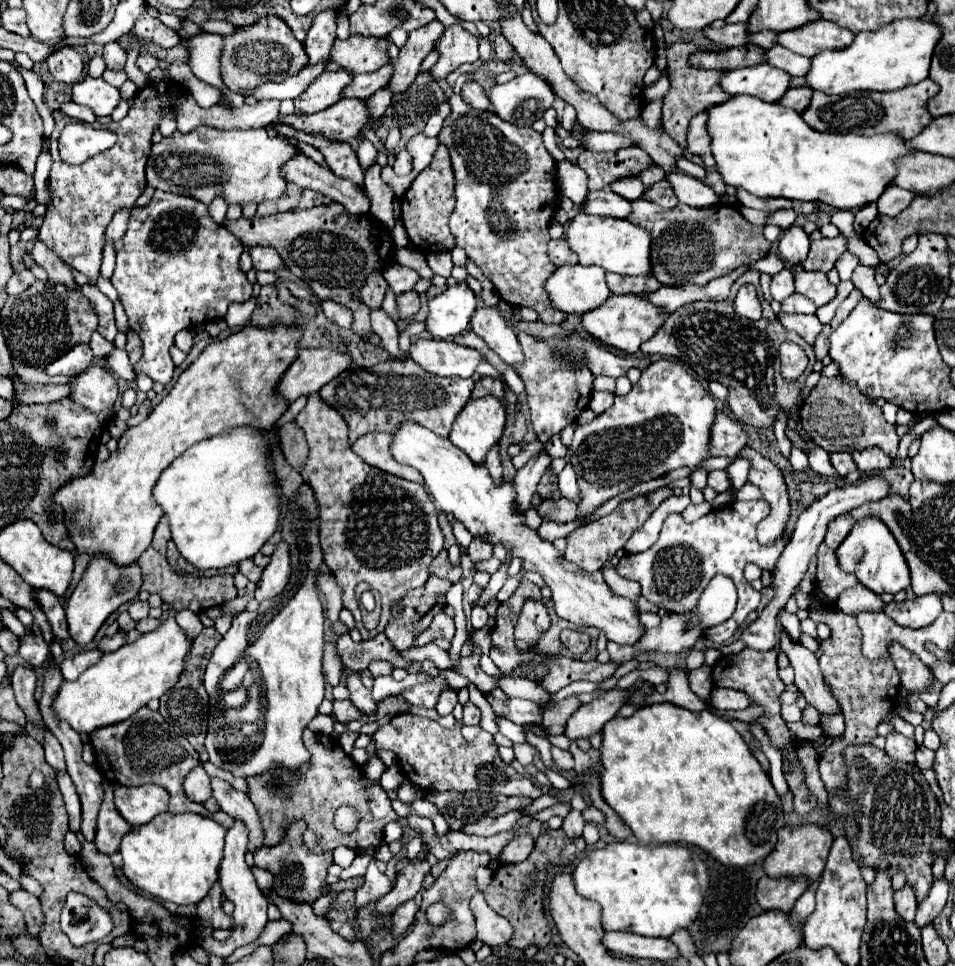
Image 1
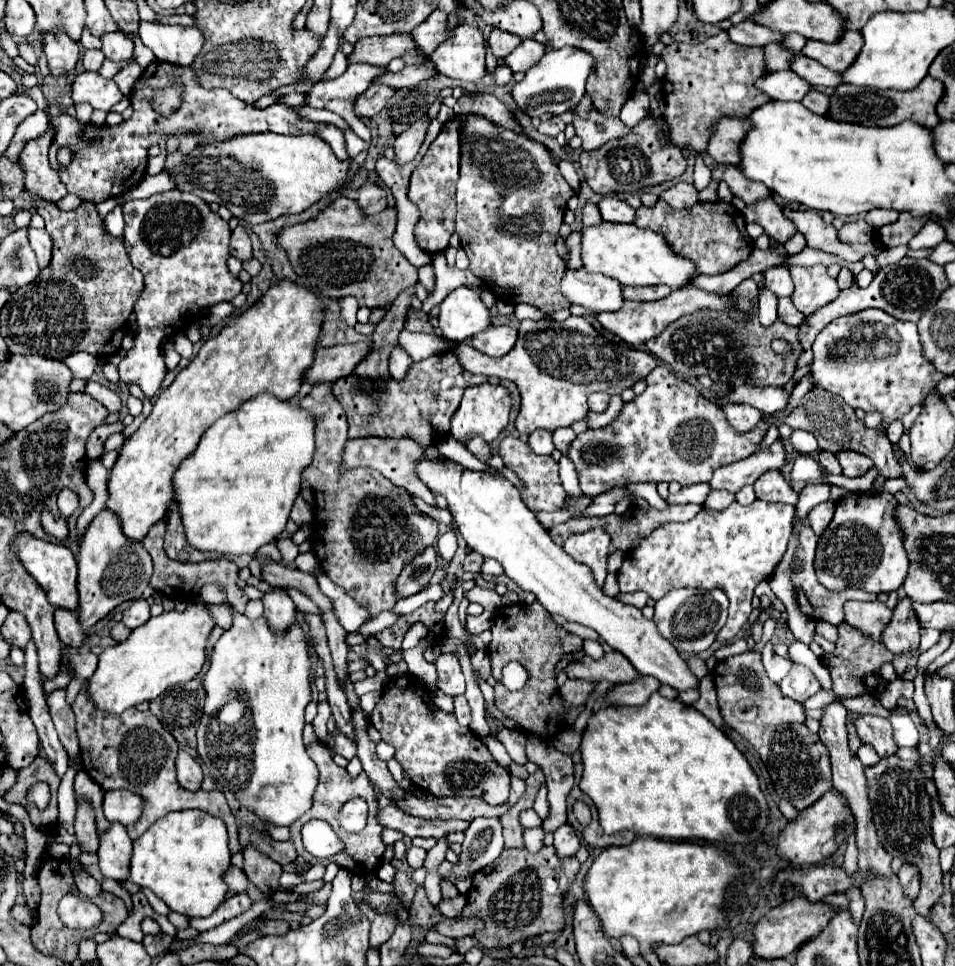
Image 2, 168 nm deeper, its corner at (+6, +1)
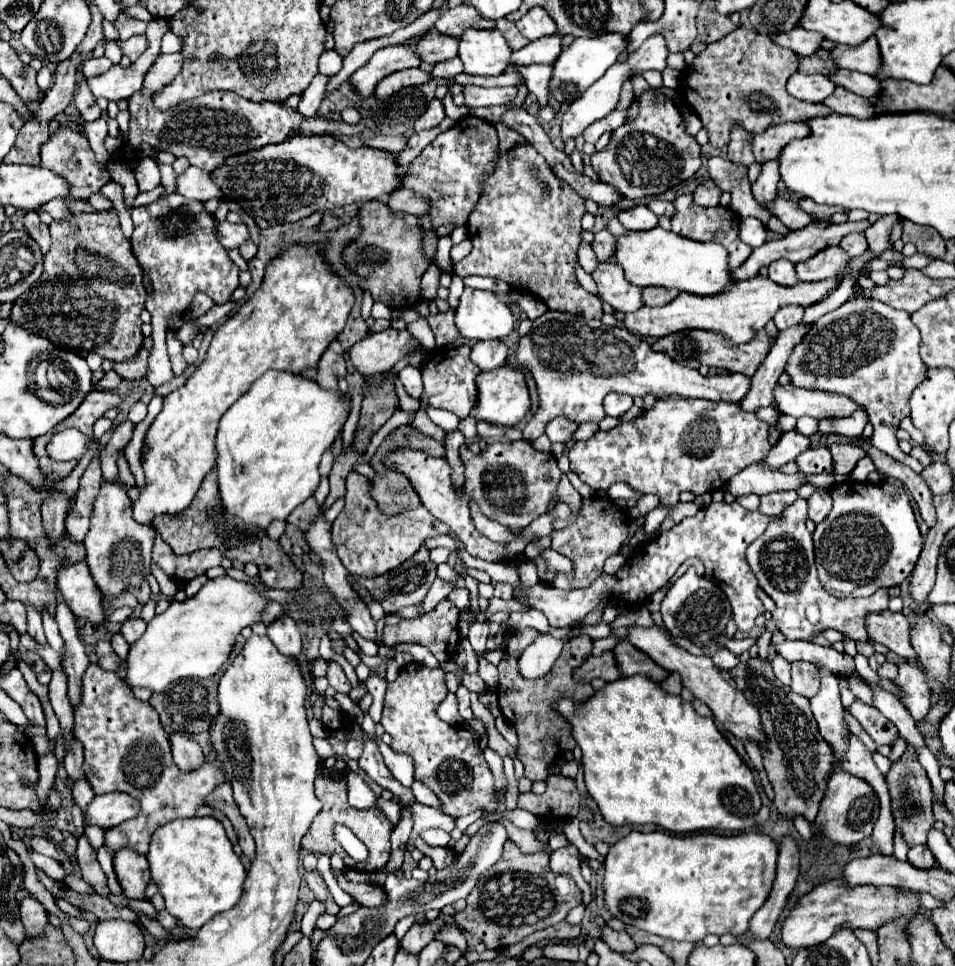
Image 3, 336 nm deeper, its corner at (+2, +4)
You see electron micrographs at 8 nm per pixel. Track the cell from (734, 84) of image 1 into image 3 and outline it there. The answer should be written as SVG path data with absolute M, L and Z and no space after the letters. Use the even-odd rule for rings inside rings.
M796 74L788 80L788 92L798 98L798 100L806 100L806 102L824 102L834 90L836 90L836 84L832 84L830 78L826 76L820 76L820 74L814 74L814 76L808 76L808 74Z

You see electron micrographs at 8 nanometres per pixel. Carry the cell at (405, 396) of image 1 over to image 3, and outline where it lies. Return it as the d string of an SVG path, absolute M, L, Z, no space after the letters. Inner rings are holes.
M470 346L442 348L434 352L428 358L428 362L422 366L422 378L424 378L422 402L434 408L454 412L458 418L466 418L472 412L472 404L476 404L476 380L474 378L478 374L480 374L480 368L470 362Z

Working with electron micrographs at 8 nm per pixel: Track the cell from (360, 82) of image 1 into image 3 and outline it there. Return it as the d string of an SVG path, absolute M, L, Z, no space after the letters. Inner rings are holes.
M452 58L452 60L448 60L448 62L440 62L440 64L436 64L434 70L432 70L432 74L434 74L436 78L450 80L450 78L454 78L456 74L460 74L462 70L464 70L464 66L460 64L460 58Z

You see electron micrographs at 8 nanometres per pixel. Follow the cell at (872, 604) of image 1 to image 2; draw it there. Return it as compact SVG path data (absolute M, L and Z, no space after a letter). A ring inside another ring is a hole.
M848 601L848 603L844 603L844 619L852 627L858 627L864 635L870 635L874 639L880 639L880 633L888 625L890 617L892 617L892 611L880 601L874 601L874 603Z

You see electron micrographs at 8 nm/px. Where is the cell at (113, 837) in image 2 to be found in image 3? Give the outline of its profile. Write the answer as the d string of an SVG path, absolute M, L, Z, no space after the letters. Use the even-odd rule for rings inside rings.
M122 848L114 856L114 872L118 876L118 882L126 898L146 900L144 890L150 882L146 856L140 856L128 848Z

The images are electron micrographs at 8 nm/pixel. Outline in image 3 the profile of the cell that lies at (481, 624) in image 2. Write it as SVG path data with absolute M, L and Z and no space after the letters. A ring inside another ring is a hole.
M474 622L470 626L470 632L468 632L468 640L476 652L476 656L482 656L484 650L486 650L486 640L488 640L488 624L480 624L480 622Z

